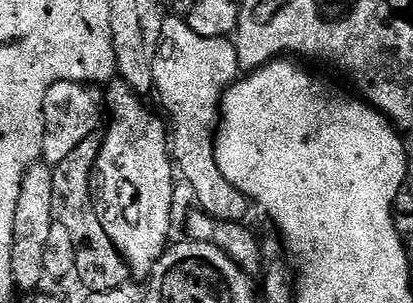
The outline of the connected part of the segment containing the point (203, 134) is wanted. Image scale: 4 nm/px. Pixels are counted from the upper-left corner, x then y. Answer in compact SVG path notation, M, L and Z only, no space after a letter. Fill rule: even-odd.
M182 17L167 18L159 30L159 47L154 47L151 71L155 81L154 93L159 94L164 108L167 109L169 149L182 181L184 178L191 185L196 200L203 205L200 207L206 213L221 219L222 222L243 222L249 209L248 200L244 194L237 192L237 188L233 188L233 184L229 184L229 180L225 180L225 176L221 176L221 168L217 168L215 159L215 136L221 117L223 93L237 81L241 74L234 41L231 38L197 36L197 32L193 32L193 28L189 28Z

